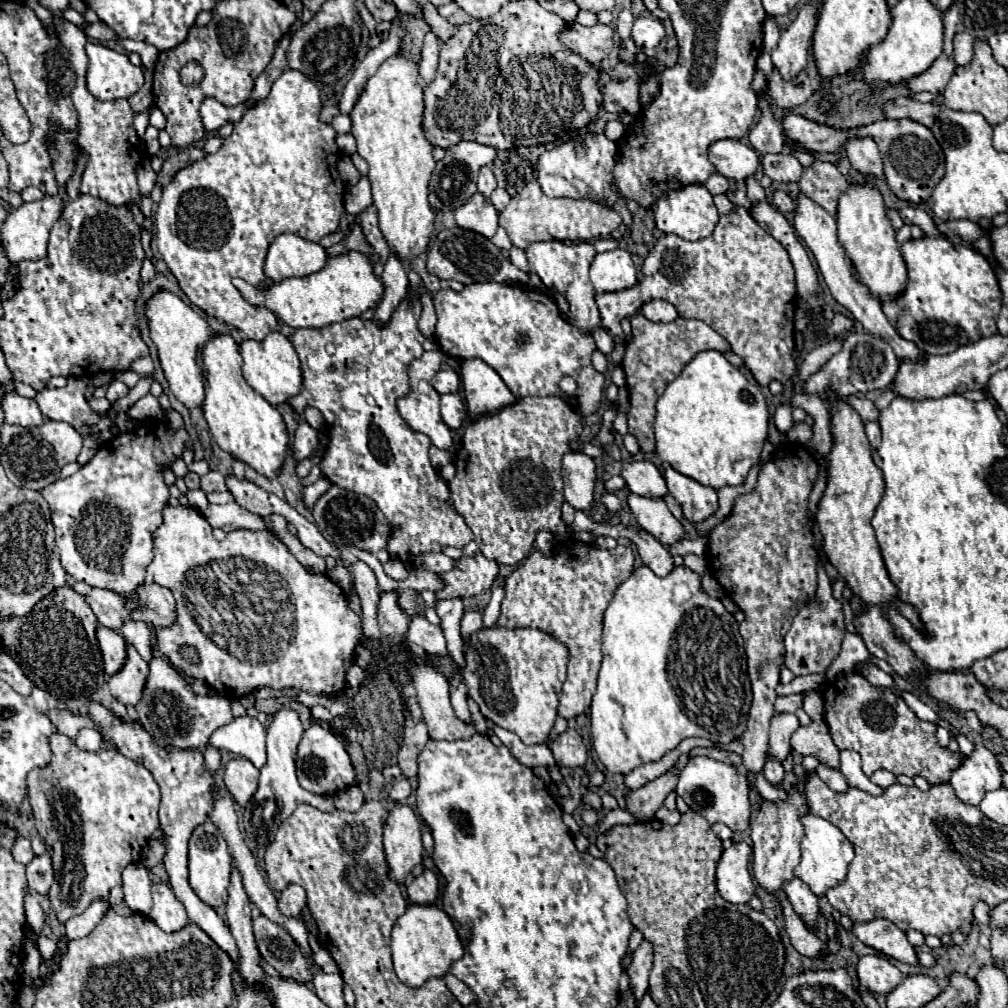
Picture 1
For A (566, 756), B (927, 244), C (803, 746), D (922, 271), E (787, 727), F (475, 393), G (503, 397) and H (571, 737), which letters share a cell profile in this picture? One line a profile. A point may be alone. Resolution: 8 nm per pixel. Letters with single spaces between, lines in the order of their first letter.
A H
B D
C
E
F G

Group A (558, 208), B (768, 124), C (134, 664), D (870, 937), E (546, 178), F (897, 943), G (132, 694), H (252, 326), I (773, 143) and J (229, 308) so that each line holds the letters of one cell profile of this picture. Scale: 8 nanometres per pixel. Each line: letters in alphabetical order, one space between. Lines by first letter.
A
B I
C G
D F
E
H J

